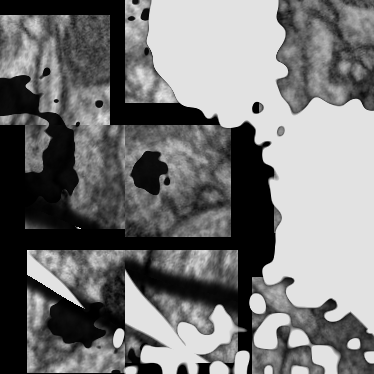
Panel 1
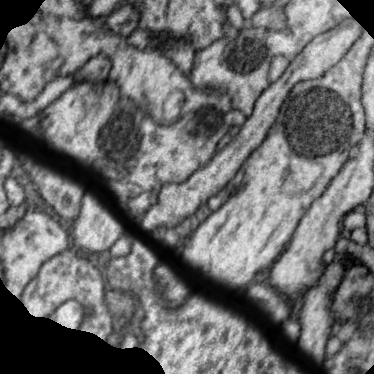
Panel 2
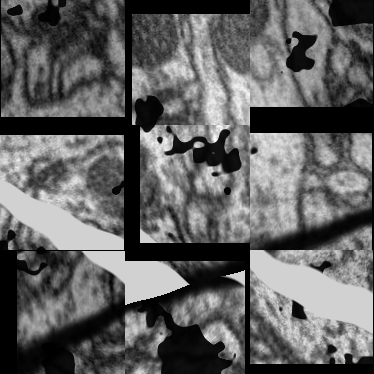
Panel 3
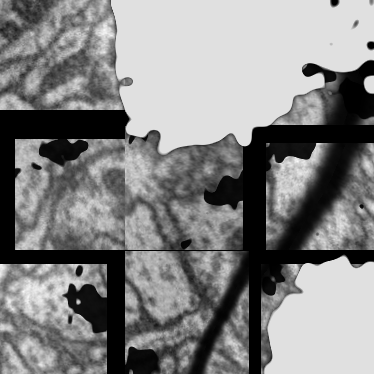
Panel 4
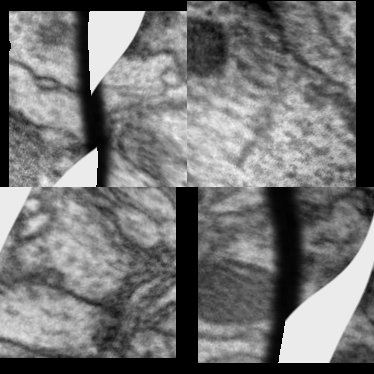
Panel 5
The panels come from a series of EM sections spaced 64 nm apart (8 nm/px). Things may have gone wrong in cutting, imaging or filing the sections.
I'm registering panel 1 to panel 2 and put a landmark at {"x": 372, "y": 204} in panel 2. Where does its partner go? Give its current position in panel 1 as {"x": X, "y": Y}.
{"x": 347, "y": 41}

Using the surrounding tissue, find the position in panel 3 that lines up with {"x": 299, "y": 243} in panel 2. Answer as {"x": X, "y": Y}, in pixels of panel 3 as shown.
{"x": 316, "y": 138}

